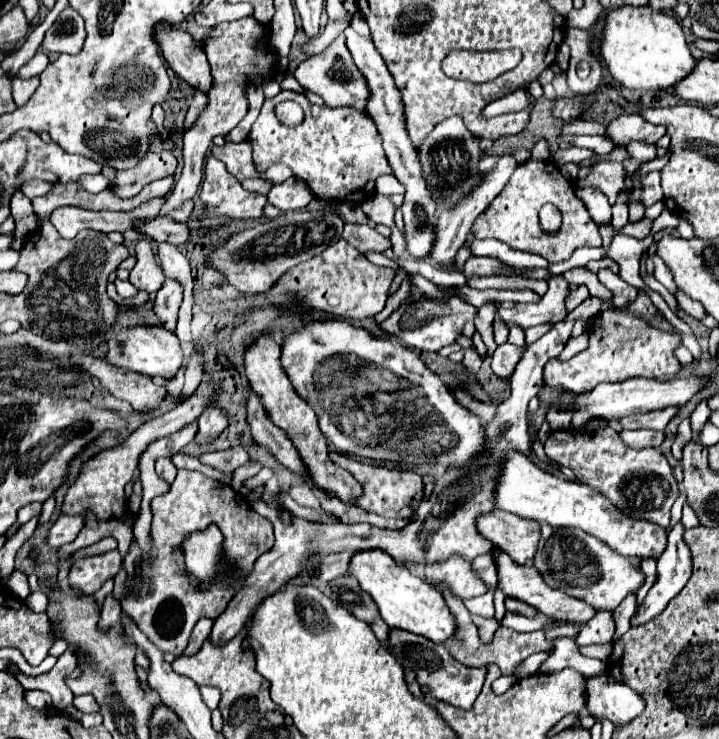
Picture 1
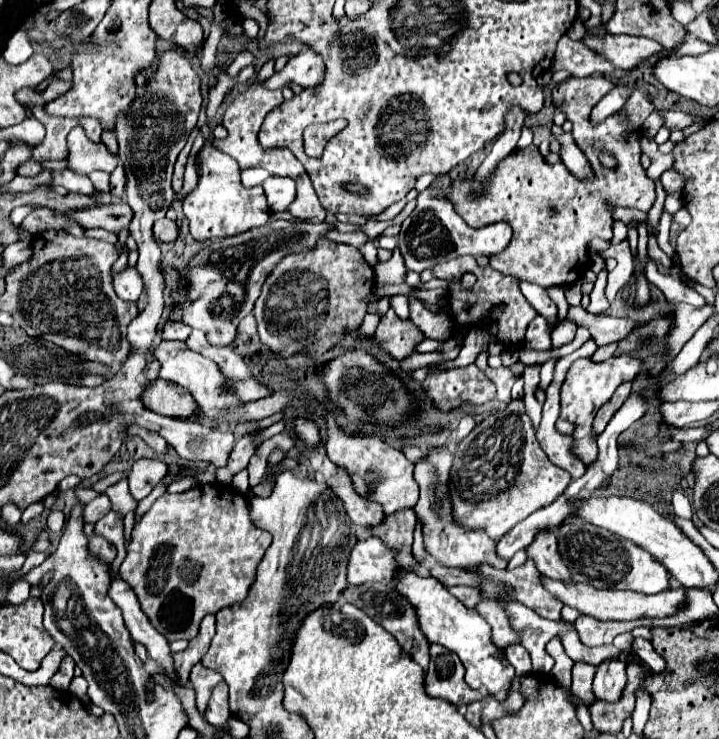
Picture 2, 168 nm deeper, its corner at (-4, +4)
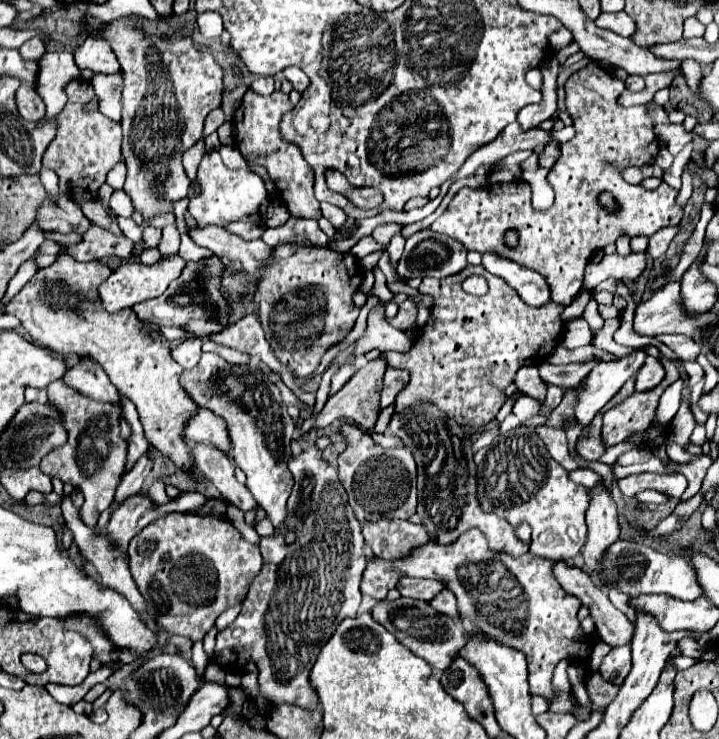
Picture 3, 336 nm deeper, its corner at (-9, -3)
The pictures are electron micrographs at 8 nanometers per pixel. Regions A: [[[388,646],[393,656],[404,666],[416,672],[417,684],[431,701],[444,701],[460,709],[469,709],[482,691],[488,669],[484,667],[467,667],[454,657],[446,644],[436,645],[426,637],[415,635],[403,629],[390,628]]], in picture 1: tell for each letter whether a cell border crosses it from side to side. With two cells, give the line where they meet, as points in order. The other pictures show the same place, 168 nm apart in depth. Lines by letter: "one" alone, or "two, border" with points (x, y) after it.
A: one

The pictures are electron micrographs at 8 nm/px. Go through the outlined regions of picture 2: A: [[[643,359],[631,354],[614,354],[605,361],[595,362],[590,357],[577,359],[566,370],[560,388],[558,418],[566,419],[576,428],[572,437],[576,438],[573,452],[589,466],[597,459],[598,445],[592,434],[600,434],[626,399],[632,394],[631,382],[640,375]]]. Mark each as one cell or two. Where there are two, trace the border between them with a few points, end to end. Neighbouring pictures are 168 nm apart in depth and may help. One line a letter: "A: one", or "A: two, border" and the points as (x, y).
A: two, border (630, 383), (622, 383), (595, 412), (591, 424), (591, 430), (594, 433)

